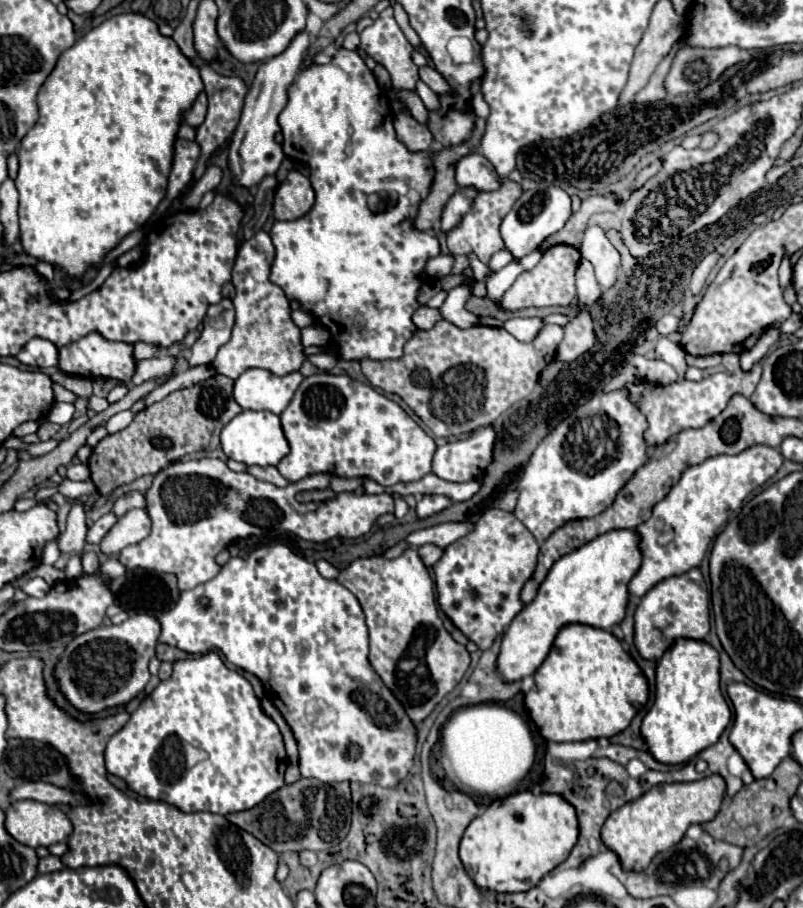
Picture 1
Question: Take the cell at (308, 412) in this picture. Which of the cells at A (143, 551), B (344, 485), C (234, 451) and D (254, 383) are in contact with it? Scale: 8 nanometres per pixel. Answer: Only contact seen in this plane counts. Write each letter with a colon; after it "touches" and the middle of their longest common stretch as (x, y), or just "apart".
A: touches (310, 475)
B: touches (347, 477)
C: touches (284, 437)
D: touches (291, 397)

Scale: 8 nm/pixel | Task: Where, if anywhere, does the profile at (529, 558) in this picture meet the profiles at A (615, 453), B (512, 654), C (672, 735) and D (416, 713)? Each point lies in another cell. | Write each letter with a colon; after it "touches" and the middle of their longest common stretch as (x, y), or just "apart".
A: touches (527, 529)
B: touches (513, 617)
C: apart
D: touches (435, 593)

